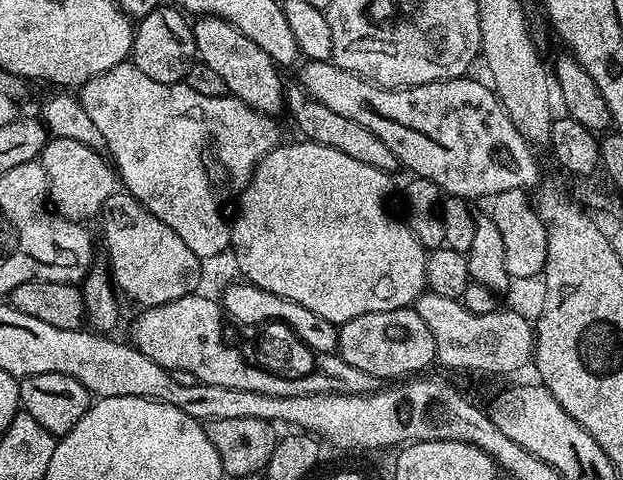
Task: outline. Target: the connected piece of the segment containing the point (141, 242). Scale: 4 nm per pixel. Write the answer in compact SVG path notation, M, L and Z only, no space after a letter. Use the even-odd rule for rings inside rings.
M117 192L109 196L101 211L103 218L103 242L107 245L105 261L111 271L111 280L115 283L120 295L128 294L140 307L160 306L173 300L181 300L181 296L194 294L200 289L199 277L202 276L201 259L157 216L153 216L133 195Z

